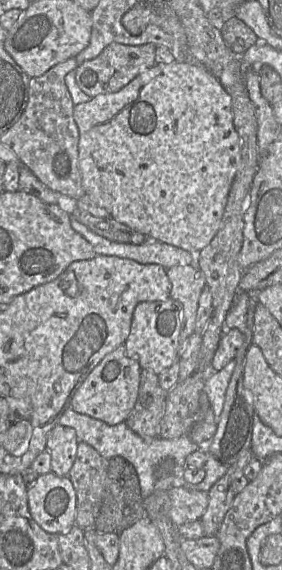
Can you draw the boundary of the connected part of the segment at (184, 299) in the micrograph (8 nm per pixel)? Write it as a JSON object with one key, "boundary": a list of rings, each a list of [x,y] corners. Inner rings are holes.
{"boundary":[[[177,265],[166,269],[171,283],[170,299],[175,300],[181,307],[181,327],[179,343],[194,333],[198,301],[203,289],[207,286],[203,273],[194,265]]]}

